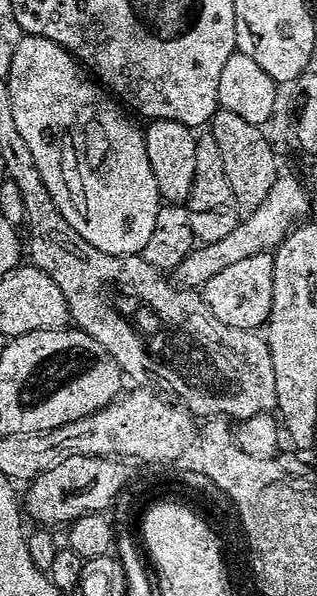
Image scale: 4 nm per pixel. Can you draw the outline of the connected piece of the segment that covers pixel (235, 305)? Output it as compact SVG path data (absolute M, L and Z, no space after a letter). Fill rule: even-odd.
M268 252L239 259L239 263L231 263L231 267L219 271L219 275L208 281L203 287L203 296L215 319L227 323L227 327L254 331L266 324L272 303L273 256Z

